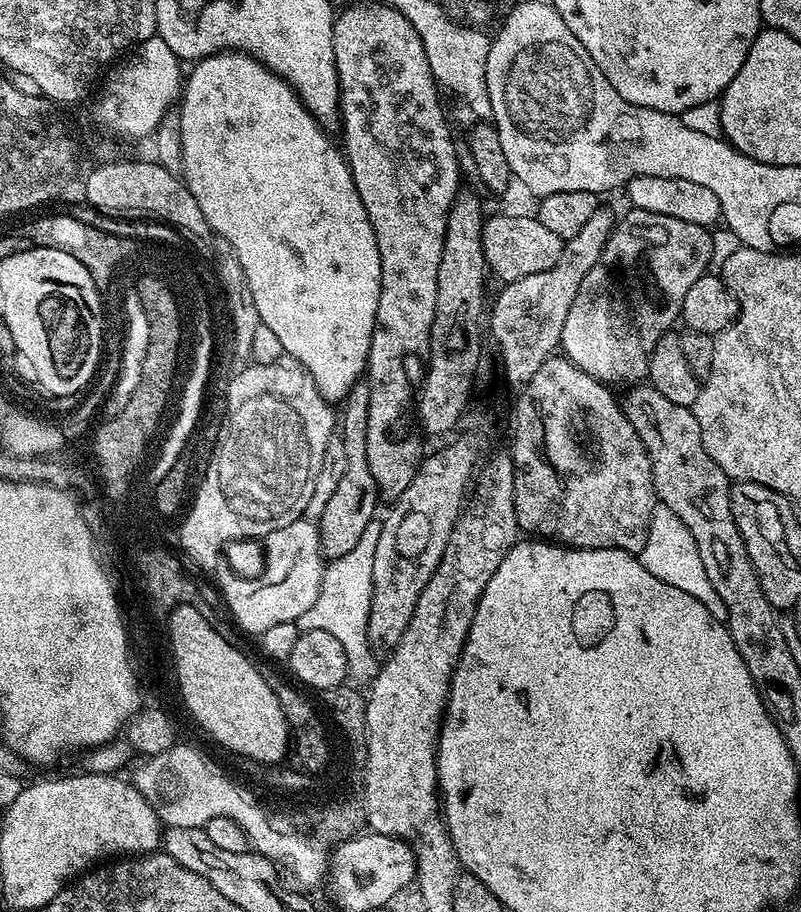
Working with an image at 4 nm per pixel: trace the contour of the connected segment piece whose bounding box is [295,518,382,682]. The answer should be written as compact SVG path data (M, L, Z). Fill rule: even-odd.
M373 518L366 526L362 538L358 538L358 546L350 550L350 554L335 557L325 567L324 581L320 587L318 599L314 606L306 610L296 619L295 625L301 632L310 630L326 630L326 634L334 634L342 650L346 650L349 677L371 681L378 671L378 660L375 660L373 649L368 643L368 619L370 618L370 598L374 582L374 549L378 546L378 534L382 534L382 523Z

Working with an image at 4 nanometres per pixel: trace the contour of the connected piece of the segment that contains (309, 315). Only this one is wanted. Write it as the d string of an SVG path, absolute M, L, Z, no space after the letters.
M218 52L215 56L204 57L193 68L196 69L193 70L192 76L190 72L187 77L182 89L182 103L178 108L182 126L182 158L184 159L182 174L190 194L198 198L198 206L202 206L202 214L206 214L206 222L211 226L213 233L230 242L236 251L236 259L242 262L246 281L250 284L260 322L270 326L270 330L278 334L287 355L293 360L300 361L302 367L308 369L308 373L314 378L325 400L343 401L348 391L365 375L368 367L368 351L372 341L372 331L376 325L382 282L382 262L378 254L374 226L366 214L366 206L362 206L362 198L358 198L352 169L349 168L348 161L338 147L337 141L335 144L328 137L331 135L310 115L303 102L296 97L296 91L253 56L243 52Z

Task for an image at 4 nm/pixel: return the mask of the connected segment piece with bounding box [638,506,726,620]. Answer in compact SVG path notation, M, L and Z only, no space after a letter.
M657 506L652 515L650 530L646 538L646 546L638 554L642 566L654 574L654 578L662 578L670 586L678 586L678 590L686 590L690 598L698 598L714 618L724 620L726 617L726 606L722 606L722 598L718 598L718 590L714 590L710 578L706 578L706 569L702 567L702 557L698 555L698 546L694 546L694 534L674 514L674 510Z

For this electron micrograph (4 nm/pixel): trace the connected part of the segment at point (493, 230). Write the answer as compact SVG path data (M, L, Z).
M535 215L528 216L492 216L484 221L482 230L482 250L488 263L488 271L500 282L509 284L518 278L526 278L529 274L542 274L542 270L550 270L558 258L562 258L564 241L546 230Z

